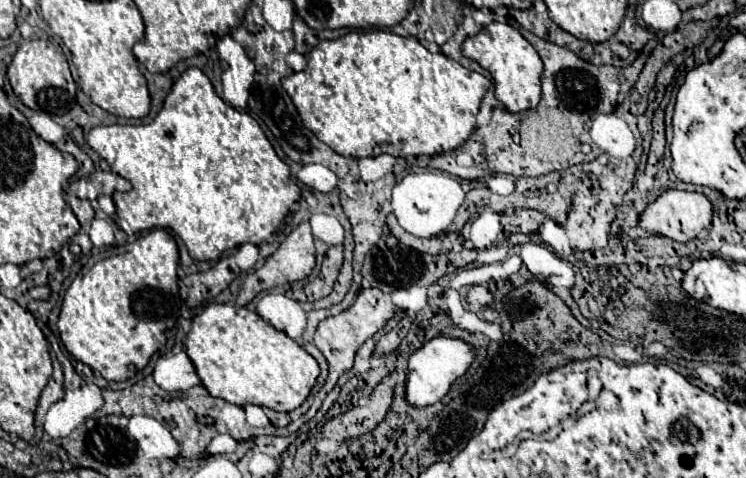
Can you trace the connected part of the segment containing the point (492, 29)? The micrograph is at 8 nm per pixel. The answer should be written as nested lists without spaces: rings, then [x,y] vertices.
[[[490,23],[478,35],[468,37],[462,45],[462,53],[468,59],[474,59],[484,67],[496,87],[496,99],[504,103],[504,107],[512,113],[520,113],[532,109],[540,101],[540,75],[542,75],[542,61],[534,47],[512,27],[506,23]]]

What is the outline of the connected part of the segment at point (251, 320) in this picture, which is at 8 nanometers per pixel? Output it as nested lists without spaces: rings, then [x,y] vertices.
[[[208,305],[192,319],[186,355],[212,397],[240,407],[252,403],[274,411],[292,411],[310,395],[320,373],[318,363],[294,339],[276,331],[246,307]]]

